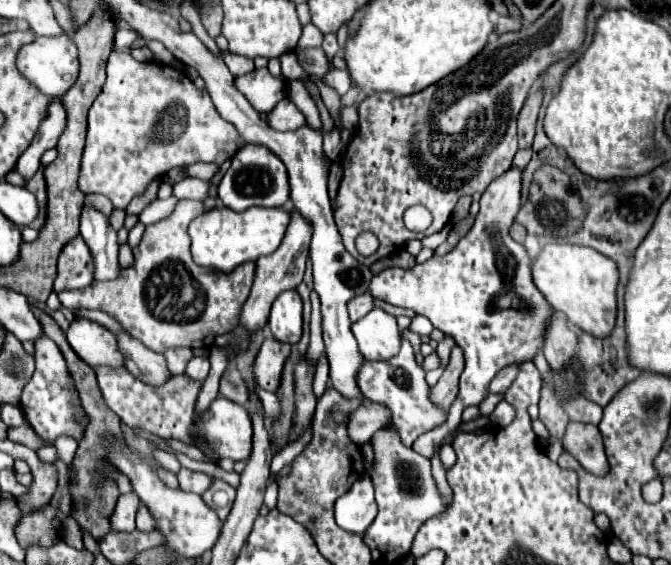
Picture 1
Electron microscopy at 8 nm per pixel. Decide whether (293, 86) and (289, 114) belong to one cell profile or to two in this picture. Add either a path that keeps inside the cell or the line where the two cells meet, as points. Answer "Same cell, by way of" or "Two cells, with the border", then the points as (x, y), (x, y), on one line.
Two cells, with the border (287, 97), (294, 104), (296, 104), (296, 106), (304, 113), (307, 125)

